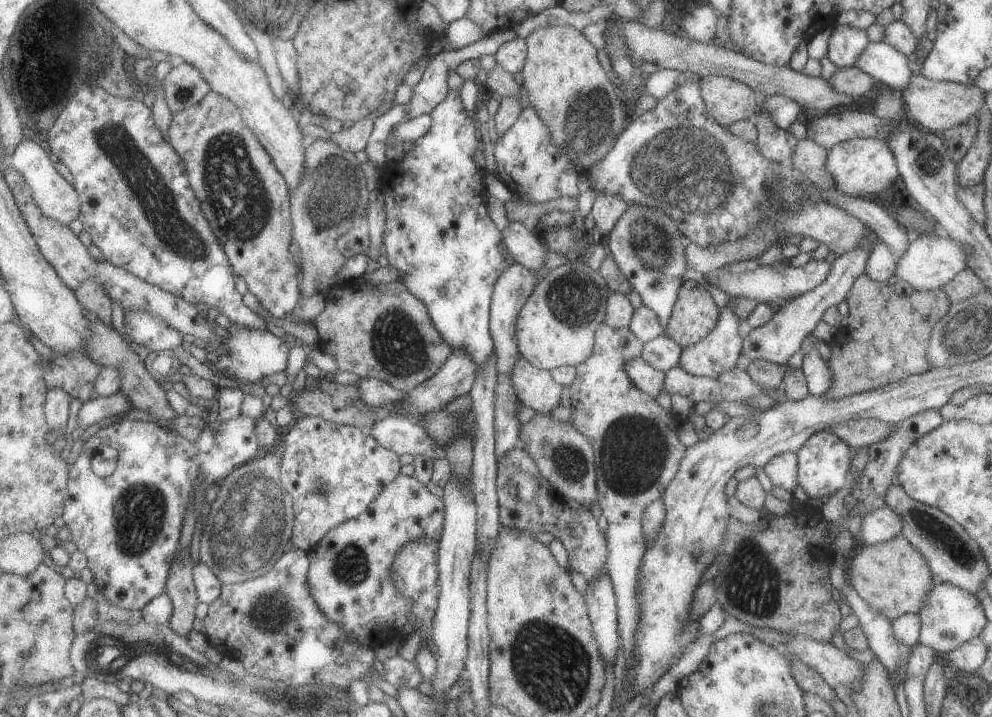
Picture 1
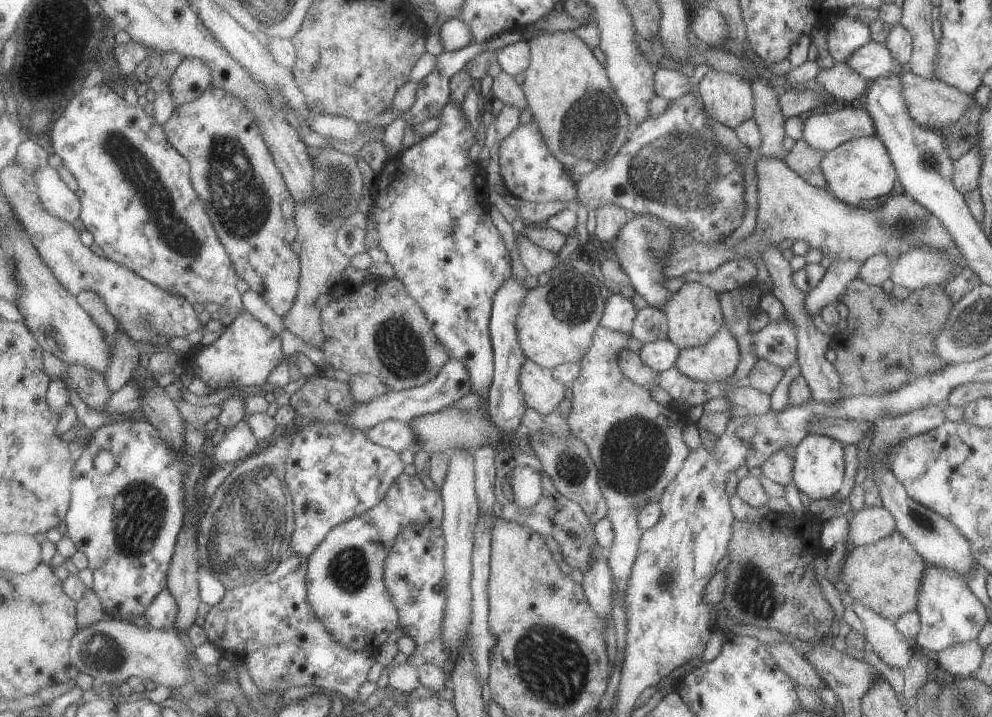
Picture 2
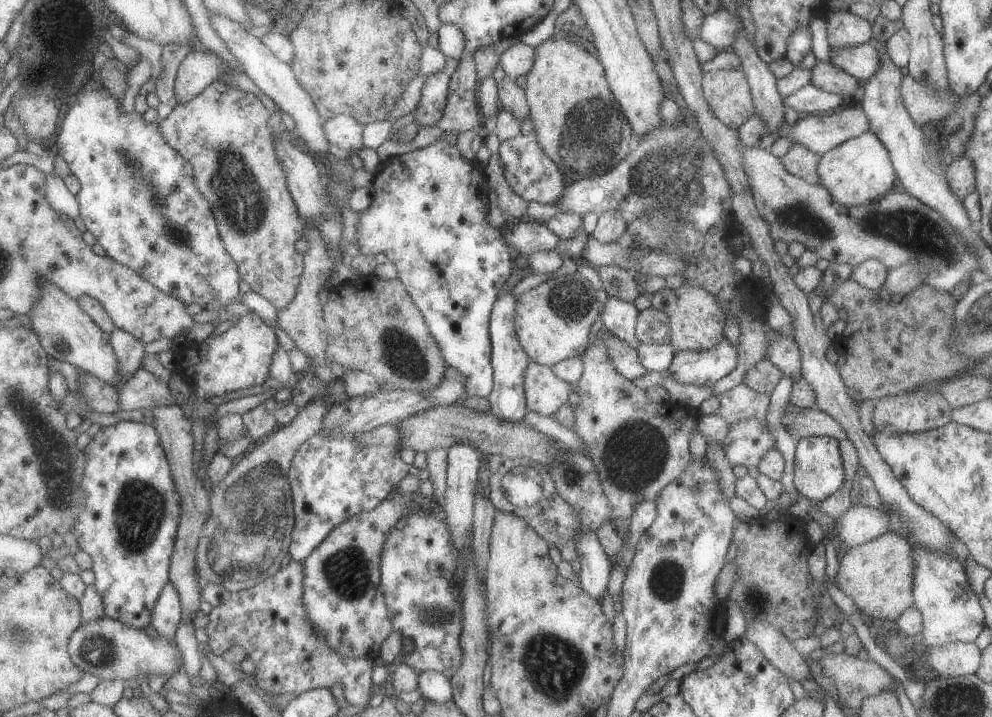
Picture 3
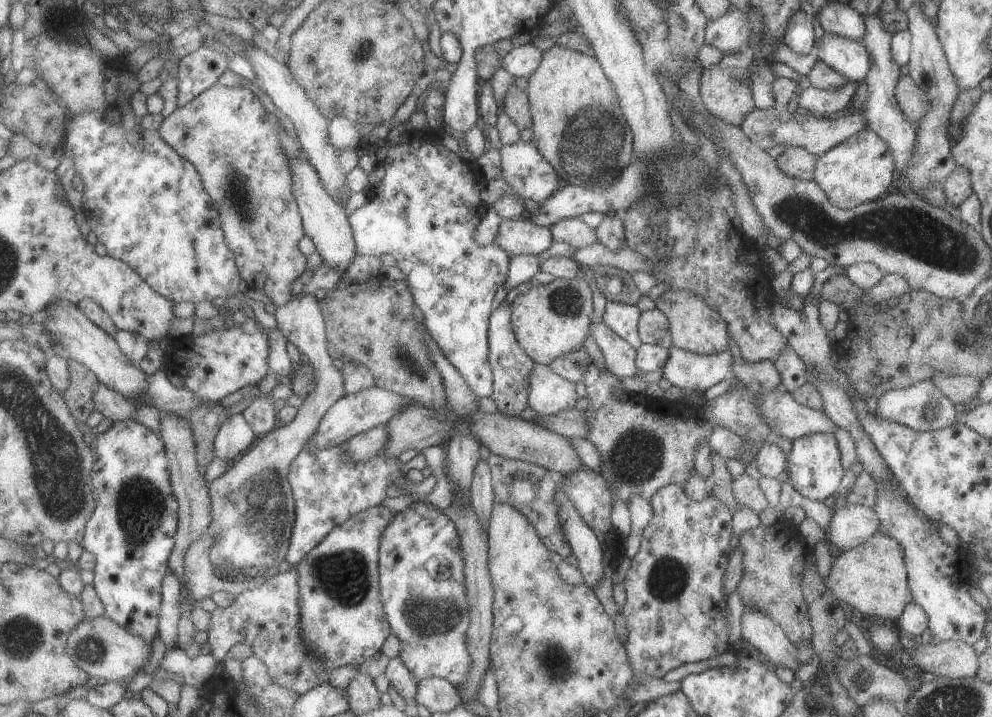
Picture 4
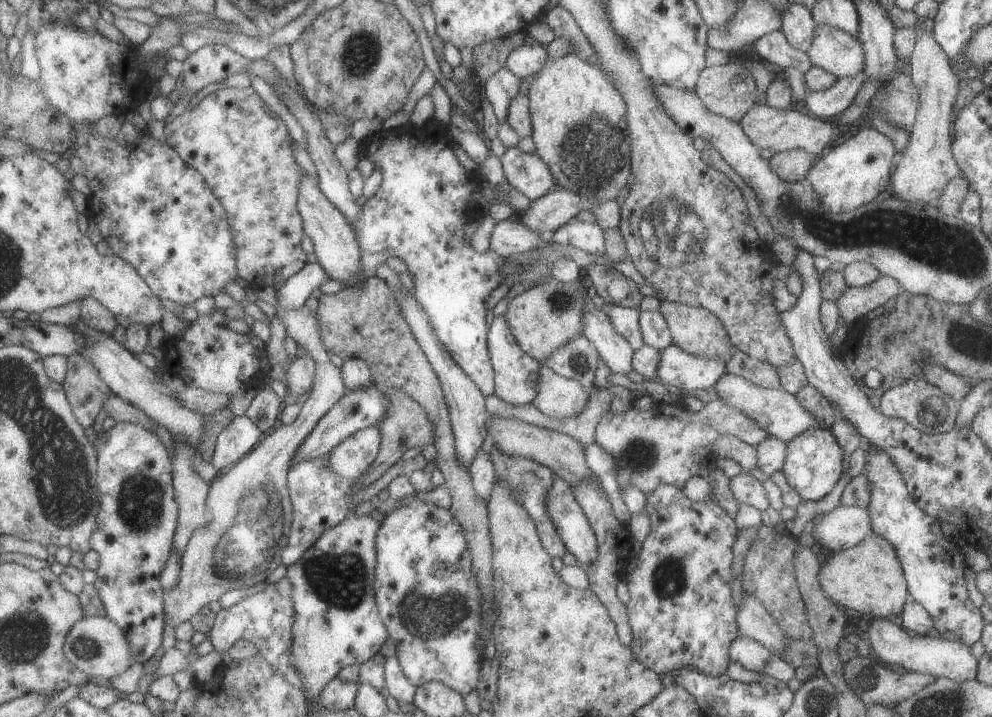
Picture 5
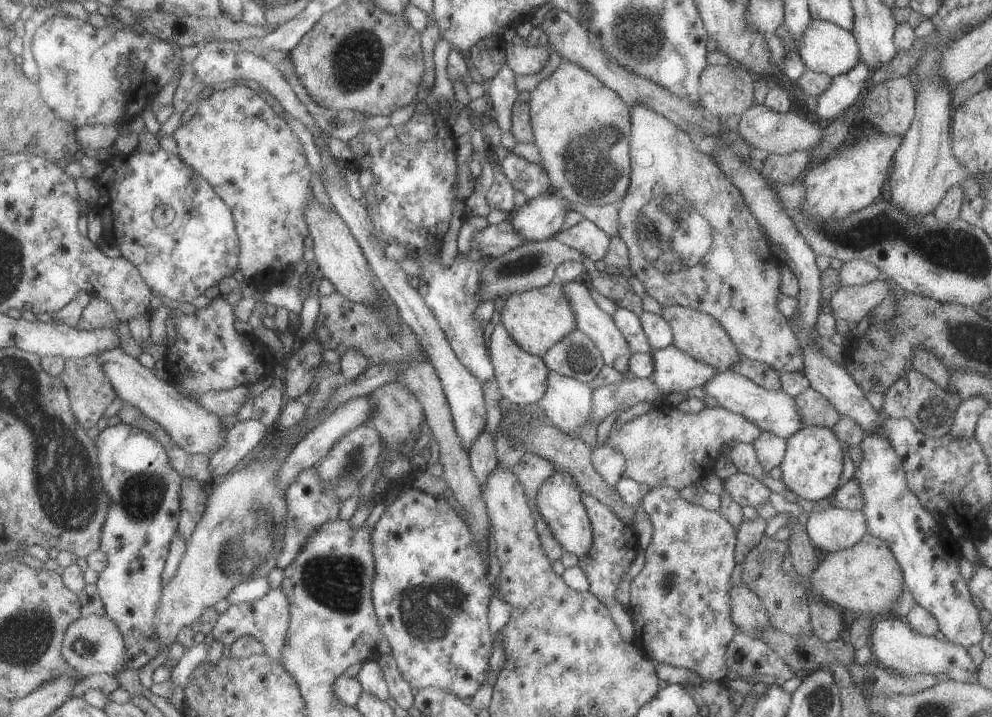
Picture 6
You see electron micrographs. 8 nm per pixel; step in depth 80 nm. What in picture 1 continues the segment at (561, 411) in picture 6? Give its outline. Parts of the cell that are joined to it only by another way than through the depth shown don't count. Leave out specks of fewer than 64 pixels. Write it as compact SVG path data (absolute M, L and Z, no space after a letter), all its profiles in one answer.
M523 357L514 362L512 373L513 390L523 407L529 407L536 413L549 413L559 404L563 386L557 384L550 371L535 368Z

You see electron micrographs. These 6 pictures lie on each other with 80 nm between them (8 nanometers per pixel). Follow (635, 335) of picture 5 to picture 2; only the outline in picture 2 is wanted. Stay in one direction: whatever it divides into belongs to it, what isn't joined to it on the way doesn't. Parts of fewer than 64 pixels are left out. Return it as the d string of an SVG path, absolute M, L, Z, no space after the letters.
M612 293L604 302L599 325L616 332L630 333L635 314L637 311L629 298Z

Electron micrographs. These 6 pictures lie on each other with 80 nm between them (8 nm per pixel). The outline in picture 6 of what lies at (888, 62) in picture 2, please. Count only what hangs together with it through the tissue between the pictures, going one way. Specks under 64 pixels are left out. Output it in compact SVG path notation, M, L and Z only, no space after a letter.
M813 19L803 30L799 54L806 70L831 78L851 70L860 60L850 31Z

